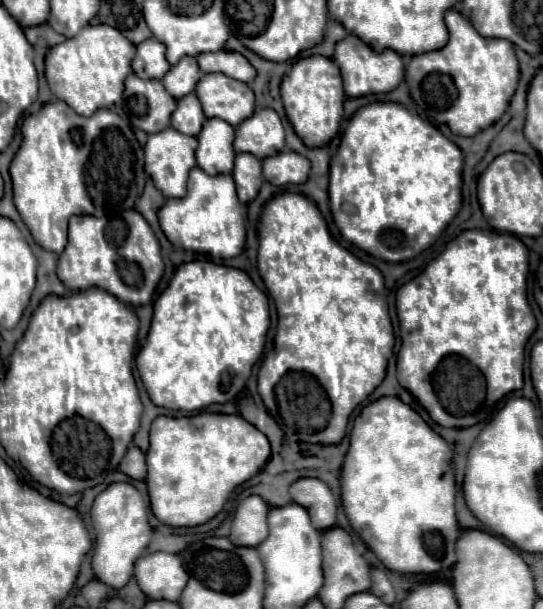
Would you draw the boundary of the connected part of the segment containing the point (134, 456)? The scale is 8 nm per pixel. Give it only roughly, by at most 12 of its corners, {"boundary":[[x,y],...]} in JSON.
{"boundary":[[129,446],[119,470],[135,480],[147,474],[145,454]]}

